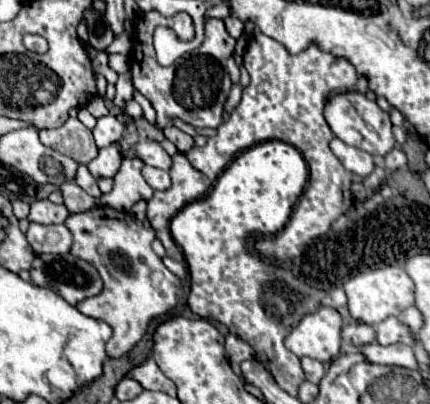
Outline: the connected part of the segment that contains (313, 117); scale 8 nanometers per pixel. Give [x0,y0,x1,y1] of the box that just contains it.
[186,33,358,263]

